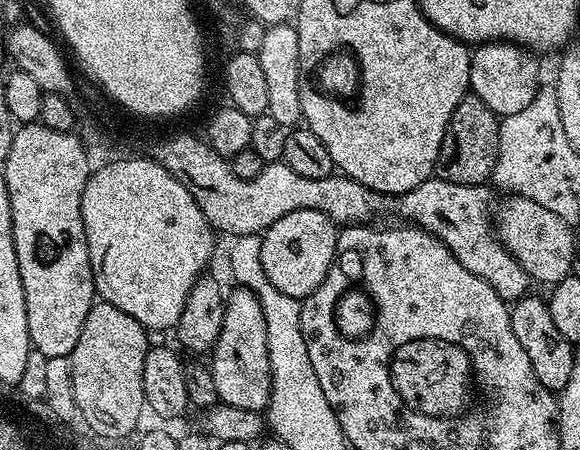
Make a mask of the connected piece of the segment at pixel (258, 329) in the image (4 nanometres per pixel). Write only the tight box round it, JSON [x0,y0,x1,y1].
[210,288,272,411]

